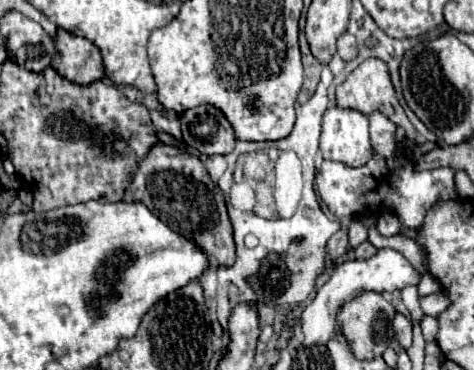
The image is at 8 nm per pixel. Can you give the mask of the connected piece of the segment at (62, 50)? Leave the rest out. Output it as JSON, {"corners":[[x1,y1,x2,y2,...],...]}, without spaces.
{"corners":[[59,31,55,37,55,55,51,67,65,79,89,85,103,77,99,49,85,37]]}

